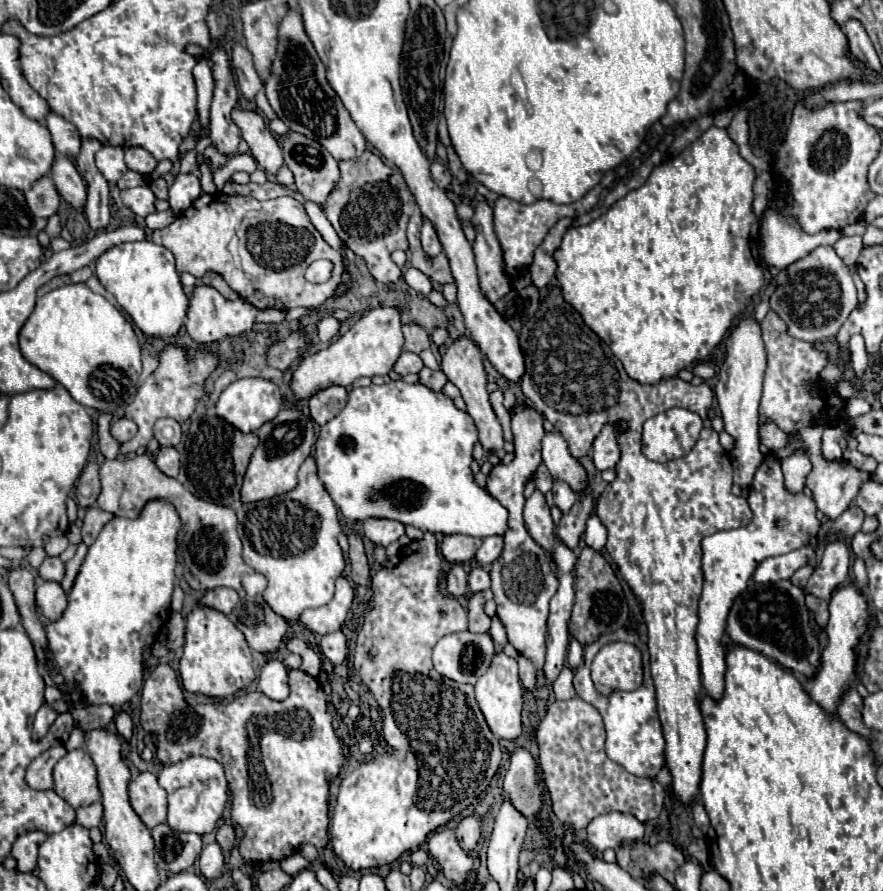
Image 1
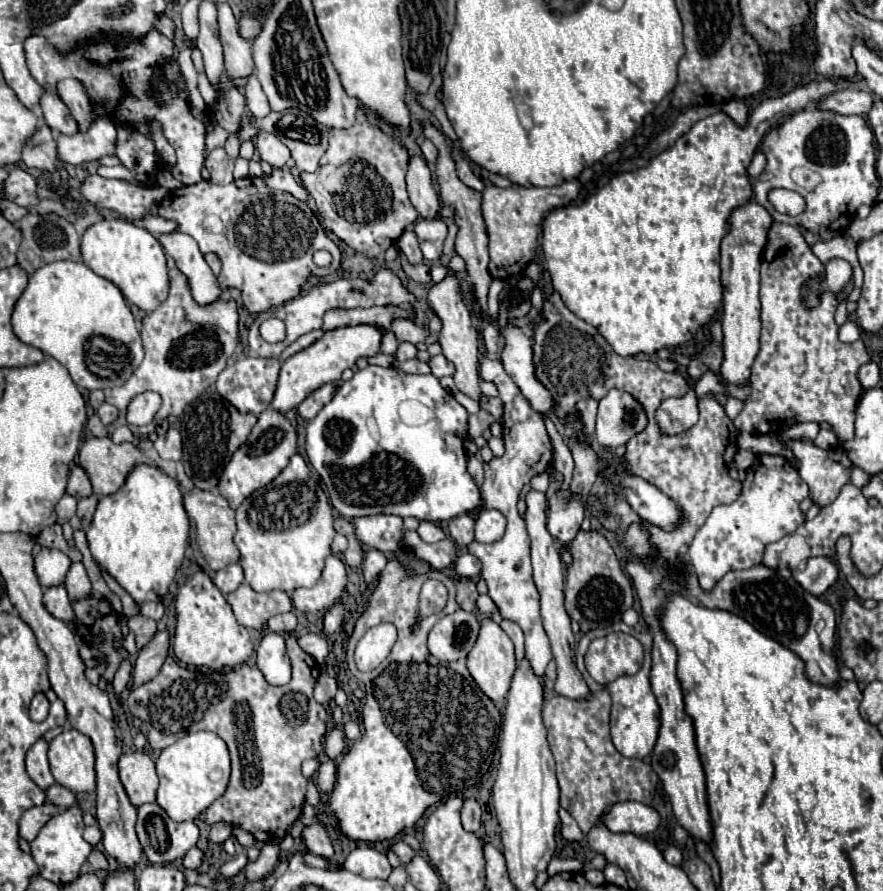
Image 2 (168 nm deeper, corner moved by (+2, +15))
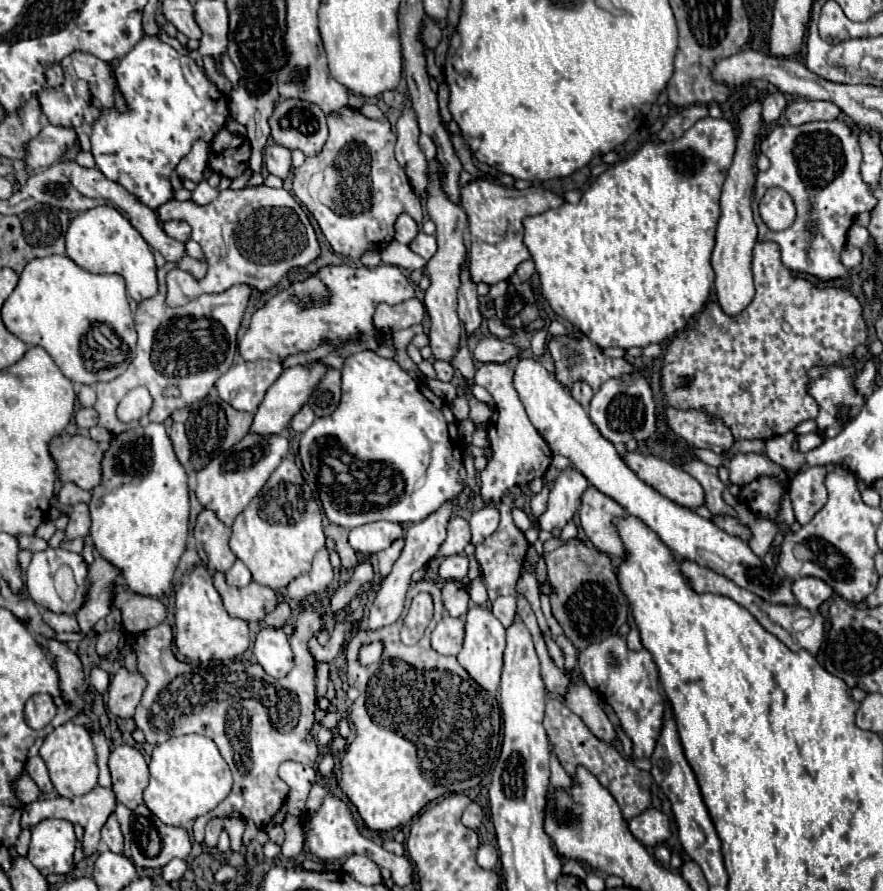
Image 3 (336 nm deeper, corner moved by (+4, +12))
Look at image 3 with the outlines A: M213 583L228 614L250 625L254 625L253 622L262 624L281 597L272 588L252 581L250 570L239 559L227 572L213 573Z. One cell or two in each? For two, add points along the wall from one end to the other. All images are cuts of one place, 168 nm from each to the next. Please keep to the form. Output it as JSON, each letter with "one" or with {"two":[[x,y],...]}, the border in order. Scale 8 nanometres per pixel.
{"A":{"two":[[223,573],[224,578],[235,586],[243,586],[251,581]]}}

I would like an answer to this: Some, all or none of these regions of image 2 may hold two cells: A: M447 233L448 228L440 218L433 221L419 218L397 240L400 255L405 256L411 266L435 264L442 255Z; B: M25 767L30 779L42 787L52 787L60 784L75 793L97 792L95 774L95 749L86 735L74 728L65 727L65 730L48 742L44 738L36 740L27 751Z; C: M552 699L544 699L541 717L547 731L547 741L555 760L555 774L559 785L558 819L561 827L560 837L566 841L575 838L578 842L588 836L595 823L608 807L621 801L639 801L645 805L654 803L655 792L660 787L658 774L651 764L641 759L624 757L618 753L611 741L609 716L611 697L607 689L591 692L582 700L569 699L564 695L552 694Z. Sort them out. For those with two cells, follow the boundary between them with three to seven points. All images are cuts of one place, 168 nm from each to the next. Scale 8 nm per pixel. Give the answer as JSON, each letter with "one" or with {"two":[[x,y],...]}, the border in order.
{"A":{"two":[[412,227],[418,248],[426,262]]},"B":{"two":[[49,742],[46,757],[51,775],[56,783]]},"C":{"two":[[559,807],[563,808],[575,820],[585,835]]}}

